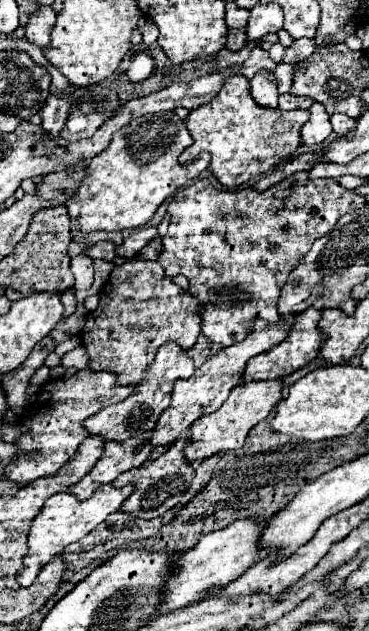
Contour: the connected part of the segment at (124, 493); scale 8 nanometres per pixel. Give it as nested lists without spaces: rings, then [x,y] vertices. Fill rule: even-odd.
[[[106,484],[106,486],[98,486],[98,490],[84,502],[78,502],[68,492],[58,492],[52,498],[48,498],[32,522],[32,528],[28,534],[28,552],[24,556],[24,566],[18,572],[16,582],[22,588],[30,586],[34,582],[34,578],[38,576],[38,572],[42,570],[42,566],[46,566],[54,556],[58,556],[68,544],[78,542],[88,532],[92,532],[100,522],[104,522],[112,512],[116,512],[132,490],[134,490],[134,486],[114,488],[112,484]]]

